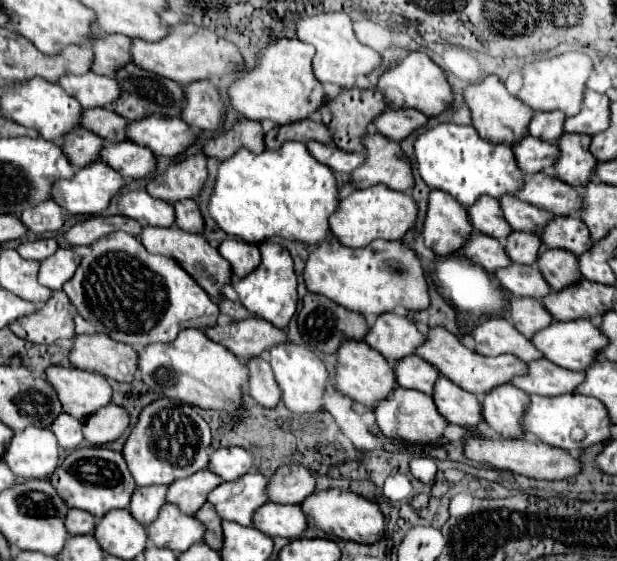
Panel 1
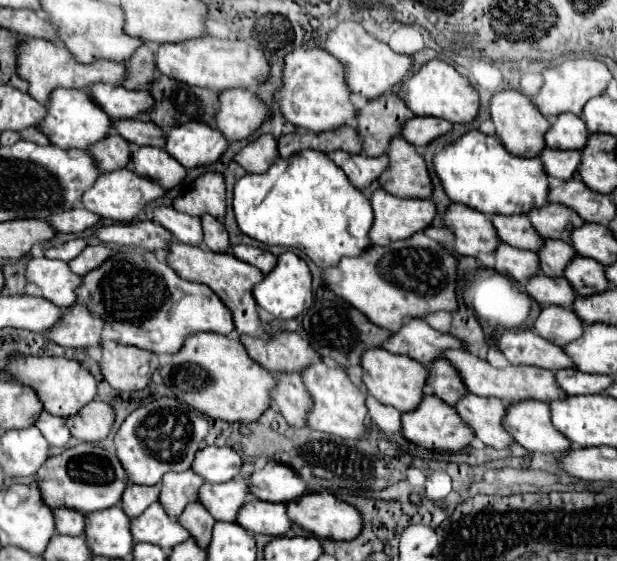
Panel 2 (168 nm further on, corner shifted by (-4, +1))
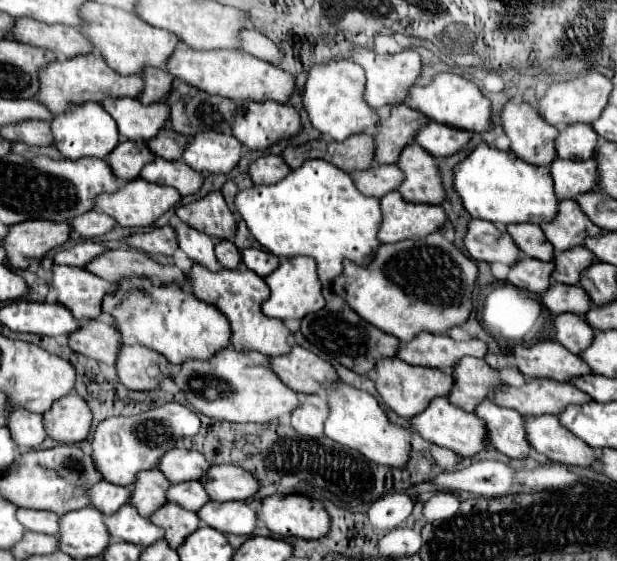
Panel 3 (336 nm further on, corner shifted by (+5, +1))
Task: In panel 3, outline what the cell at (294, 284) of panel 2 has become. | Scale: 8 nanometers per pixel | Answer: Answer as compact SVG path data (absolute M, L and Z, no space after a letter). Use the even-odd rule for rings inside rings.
M295 257L281 259L281 265L265 277L271 287L271 297L263 303L263 313L275 319L303 319L309 313L315 313L325 307L325 299L321 293L321 283L317 277L317 263L311 257Z

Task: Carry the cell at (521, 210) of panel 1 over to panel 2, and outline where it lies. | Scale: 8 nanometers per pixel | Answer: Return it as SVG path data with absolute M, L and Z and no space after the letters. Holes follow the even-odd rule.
M548 203L540 209L530 209L526 217L540 237L544 239L552 237L552 239L562 239L562 241L568 241L572 227L578 227L584 223L574 211L570 211L568 207L560 203Z

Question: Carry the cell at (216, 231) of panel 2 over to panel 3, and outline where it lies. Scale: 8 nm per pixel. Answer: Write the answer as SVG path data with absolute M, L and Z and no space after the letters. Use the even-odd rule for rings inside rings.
M217 241L215 255L225 269L239 269L241 267L241 253L231 241Z

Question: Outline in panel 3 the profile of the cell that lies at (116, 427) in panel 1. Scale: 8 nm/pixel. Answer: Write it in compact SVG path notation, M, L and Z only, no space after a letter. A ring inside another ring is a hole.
M65 395L63 399L57 399L51 405L51 411L43 413L43 425L45 425L47 437L51 437L57 443L79 443L79 441L83 441L91 429L91 421L93 421L91 409L79 395Z

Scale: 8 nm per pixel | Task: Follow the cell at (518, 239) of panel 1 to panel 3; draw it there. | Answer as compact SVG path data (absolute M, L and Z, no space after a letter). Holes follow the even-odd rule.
M573 247L563 253L555 253L555 271L553 279L567 285L577 285L579 275L583 273L583 267L589 267L595 259L587 247Z

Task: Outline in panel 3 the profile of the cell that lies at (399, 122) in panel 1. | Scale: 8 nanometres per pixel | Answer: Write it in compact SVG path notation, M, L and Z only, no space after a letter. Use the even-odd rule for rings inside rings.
M431 121L429 125L419 129L415 143L419 143L423 149L427 149L433 157L449 157L449 155L459 153L471 141L471 137L473 137L473 133L469 133L469 131L453 129L449 125Z

